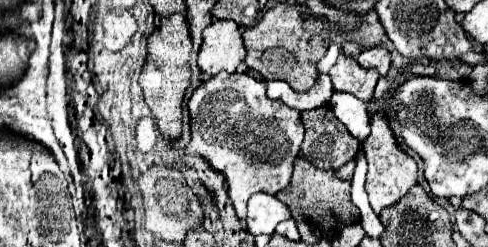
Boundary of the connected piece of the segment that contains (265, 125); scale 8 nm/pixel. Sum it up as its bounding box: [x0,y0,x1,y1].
[186,73,304,221]

